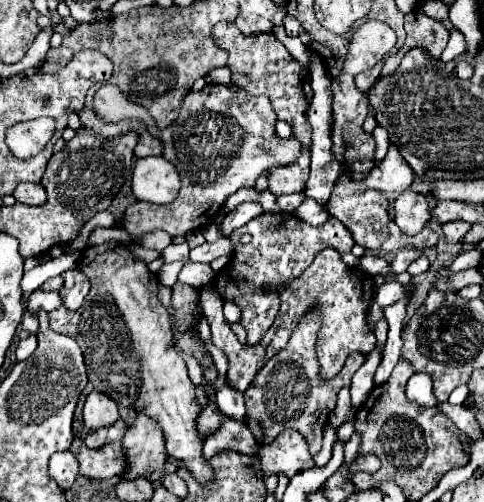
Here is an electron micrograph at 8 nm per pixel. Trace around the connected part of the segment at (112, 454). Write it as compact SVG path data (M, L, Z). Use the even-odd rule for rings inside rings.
M75 436L71 452L79 460L79 474L89 480L109 480L121 474L121 470L125 470L125 462L121 458L121 444L105 444L97 450L89 450L83 438Z

